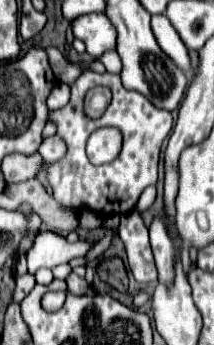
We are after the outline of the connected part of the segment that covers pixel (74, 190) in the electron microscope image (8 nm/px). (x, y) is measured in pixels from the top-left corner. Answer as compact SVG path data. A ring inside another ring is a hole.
M84 71L78 81L72 85L72 97L70 97L70 103L64 107L64 109L56 109L50 113L50 121L56 123L58 127L58 135L68 143L68 155L58 161L58 163L50 163L46 165L44 169L48 171L48 181L50 185L54 187L54 197L60 201L60 203L70 203L72 207L78 207L78 205L88 205L92 211L100 213L100 215L112 215L112 213L128 213L130 209L136 207L136 201L140 197L140 193L148 187L148 185L154 185L156 179L158 179L158 159L160 159L160 147L162 147L162 141L168 137L168 133L172 131L172 115L166 111L166 109L158 109L156 105L152 105L150 101L146 101L146 97L142 93L136 93L136 91L128 91L122 87L120 83L120 75L110 75L110 73L104 73L104 75L98 75L94 71ZM96 85L108 85L112 89L112 103L108 105L108 111L100 117L100 119L88 119L84 113L82 113L82 101L84 101L84 93L90 89L90 87L96 87ZM100 127L116 127L120 129L122 133L122 151L120 155L108 163L108 165L100 165L100 167L94 167L88 157L86 157L86 141L90 137L90 133L94 133L96 129Z

